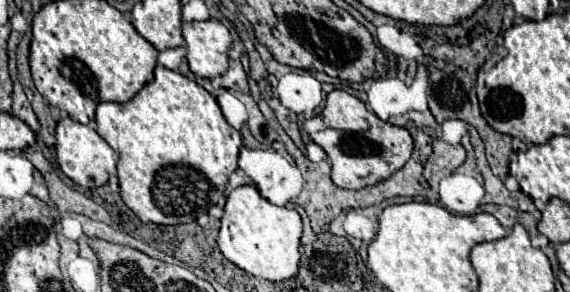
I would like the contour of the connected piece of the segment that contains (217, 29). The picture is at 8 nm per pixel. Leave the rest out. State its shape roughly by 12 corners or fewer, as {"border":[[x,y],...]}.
{"border":[[221,21],[183,23],[195,77],[227,71],[233,39]]}

